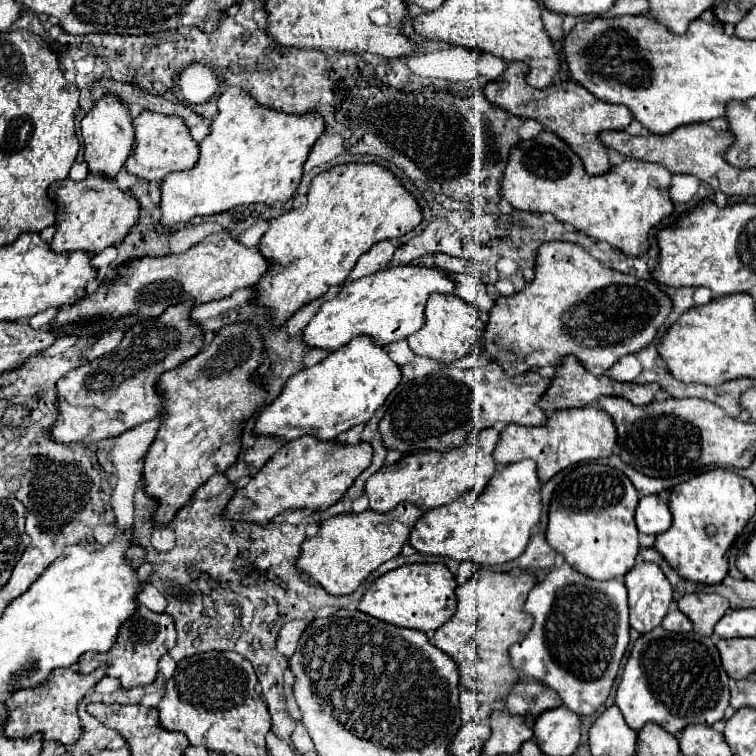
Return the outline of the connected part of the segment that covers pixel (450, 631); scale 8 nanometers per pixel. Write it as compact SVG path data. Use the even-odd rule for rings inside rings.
M475 572L465 584L457 586L455 594L457 594L457 612L453 614L453 618L449 622L445 622L441 628L437 628L431 636L431 644L437 646L439 650L443 650L447 656L451 656L457 662L459 668L459 676L461 676L461 684L471 690L479 704L493 704L495 700L503 700L509 690L513 688L513 684L519 680L517 670L513 670L511 662L509 662L509 646L523 640L527 636L527 632L531 630L531 616L525 614L523 606L525 606L525 598L529 594L529 590L535 586L535 576L529 572L521 572L521 576L513 578L509 574L501 574L501 572Z

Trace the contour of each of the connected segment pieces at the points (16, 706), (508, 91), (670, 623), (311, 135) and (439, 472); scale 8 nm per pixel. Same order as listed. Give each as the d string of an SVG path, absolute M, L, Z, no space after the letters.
M100 666L87 676L73 668L55 668L51 680L47 680L43 686L35 686L29 690L17 690L5 702L9 710L9 718L3 726L3 734L9 738L25 738L35 732L43 732L45 740L59 740L61 744L77 742L83 730L81 720L77 716L78 704L104 676L104 666Z
M509 62L507 68L509 68L509 70L505 70L507 86L501 88L497 82L489 82L485 86L487 100L505 108L507 112L511 112L515 116L535 118L547 130L555 132L559 138L563 138L571 146L571 150L575 150L579 154L579 158L585 164L587 174L599 176L599 174L609 172L611 162L607 156L607 148L599 140L599 132L625 130L633 122L633 114L629 114L629 110L625 106L601 102L599 98L595 98L593 94L589 94L583 86L579 86L575 82L559 82L547 90L537 90L527 84L529 66L525 62Z
M671 610L663 618L661 626L669 632L691 632L693 630L693 622L689 622L689 618L685 618L685 614L681 614L679 610Z
M229 86L219 96L217 104L219 114L211 124L211 134L199 144L201 156L197 166L187 172L169 174L161 182L161 222L167 226L189 222L193 216L219 214L239 204L285 204L297 192L311 146L325 132L325 120L317 114L317 110L311 110L309 114L285 114L265 106L261 108L261 104L255 104L253 98L249 98L249 94L245 94L239 86Z
M487 428L479 434L473 434L467 444L451 448L447 452L421 450L401 456L401 460L391 466L383 466L365 484L369 508L375 512L387 512L401 502L413 502L423 510L429 510L461 498L467 490L475 490L477 494L481 494L481 490L485 490L497 470L493 450L499 442L499 434L501 432L495 428Z

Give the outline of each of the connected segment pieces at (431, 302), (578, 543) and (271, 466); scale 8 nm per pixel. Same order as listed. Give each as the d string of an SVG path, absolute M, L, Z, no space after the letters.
M431 294L427 300L427 306L425 306L425 318L427 318L425 326L407 338L409 348L417 356L431 358L439 364L449 364L453 360L473 354L479 348L481 336L485 332L485 324L481 322L477 310L471 304L467 304L463 298Z
M601 464L577 466L571 470L571 474L563 478L563 482L557 486L553 494L549 508L549 524L547 524L547 542L555 552L563 554L569 566L573 566L583 576L589 576L593 580L623 578L627 570L635 566L635 558L639 552L637 526L633 522L637 502L639 502L637 490L623 472Z
M297 438L297 442L287 442L257 474L251 476L245 488L235 492L223 516L229 520L267 524L287 508L325 510L341 500L355 478L371 466L371 460L373 448L367 442L345 446L339 442L313 442L313 438Z

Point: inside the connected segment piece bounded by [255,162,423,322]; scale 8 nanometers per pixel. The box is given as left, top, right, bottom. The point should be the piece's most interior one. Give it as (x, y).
(349, 208)

